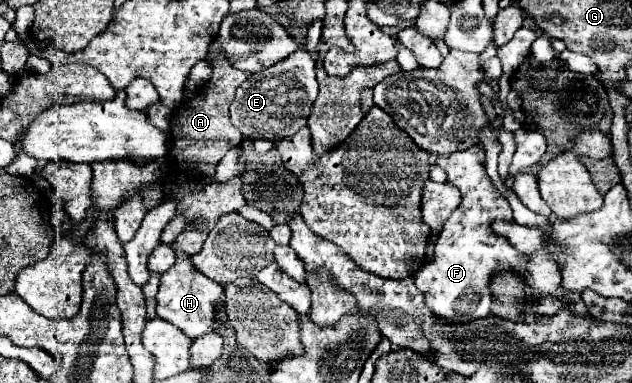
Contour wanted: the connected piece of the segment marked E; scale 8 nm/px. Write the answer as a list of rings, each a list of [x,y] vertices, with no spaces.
[[[300,49],[288,59],[272,65],[270,69],[252,73],[236,89],[236,99],[232,103],[232,125],[238,127],[244,133],[244,137],[270,139],[278,145],[280,139],[296,135],[298,129],[306,125],[316,97],[316,61],[308,51]]]

